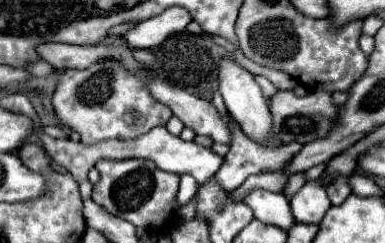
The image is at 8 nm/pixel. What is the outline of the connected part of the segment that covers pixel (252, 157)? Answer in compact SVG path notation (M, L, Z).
M242 130L232 132L234 132L232 146L224 156L224 166L220 166L220 170L216 172L216 178L226 192L236 190L252 174L276 172L286 168L288 162L292 162L292 158L302 150L298 142L270 148L250 142L250 138L242 134Z

